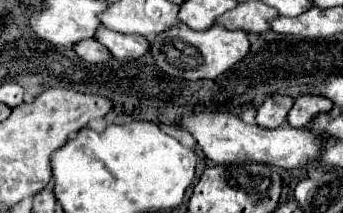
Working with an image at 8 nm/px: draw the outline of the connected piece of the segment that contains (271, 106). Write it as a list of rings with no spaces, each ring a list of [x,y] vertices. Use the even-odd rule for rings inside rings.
[[[270,95],[258,107],[256,123],[264,129],[276,129],[282,123],[286,123],[286,115],[292,105],[294,105],[294,99],[290,95]]]

